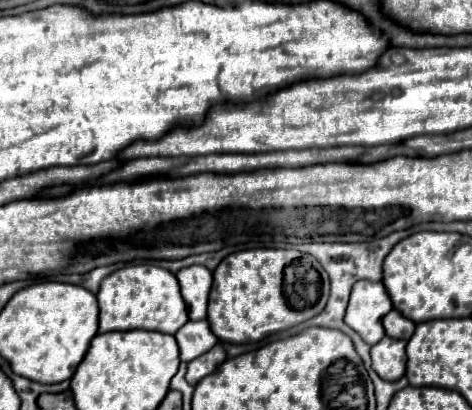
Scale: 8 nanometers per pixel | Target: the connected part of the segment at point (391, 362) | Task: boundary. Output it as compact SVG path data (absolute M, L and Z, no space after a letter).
M385 336L381 342L377 342L371 348L371 358L373 358L373 370L383 378L383 380L399 380L405 374L405 364L407 364L407 354L405 354L405 340L395 340Z

